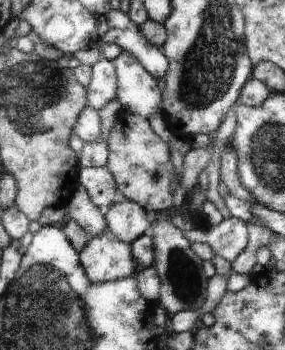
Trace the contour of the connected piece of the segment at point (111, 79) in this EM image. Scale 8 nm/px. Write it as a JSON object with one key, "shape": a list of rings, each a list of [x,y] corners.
{"shape":[[[104,58],[93,68],[93,80],[89,85],[89,105],[102,111],[108,103],[117,99],[119,94],[117,65],[113,60]]]}

